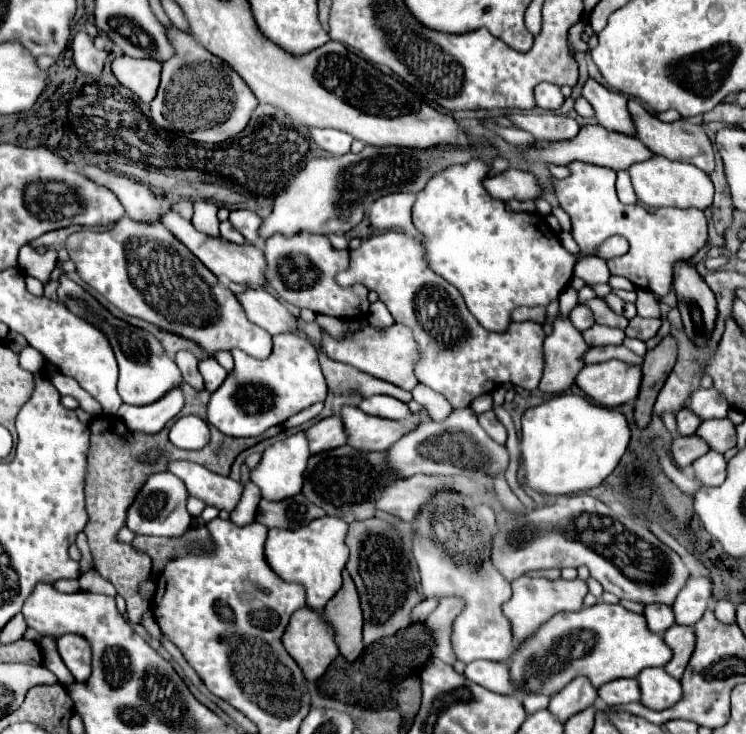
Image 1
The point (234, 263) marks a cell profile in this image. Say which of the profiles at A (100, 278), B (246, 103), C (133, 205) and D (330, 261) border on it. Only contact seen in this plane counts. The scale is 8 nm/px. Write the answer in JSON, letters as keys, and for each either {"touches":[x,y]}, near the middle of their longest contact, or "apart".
{"A":{"touches":[190,251]},"B":"apart","C":{"touches":[162,214]},"D":{"touches":[264,264]}}

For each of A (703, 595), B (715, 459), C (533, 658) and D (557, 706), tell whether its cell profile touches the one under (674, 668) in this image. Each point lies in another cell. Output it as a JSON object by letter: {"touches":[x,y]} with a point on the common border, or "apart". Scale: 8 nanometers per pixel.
{"A":{"touches":[684,625]},"B":"apart","C":{"touches":[670,648]},"D":"apart"}

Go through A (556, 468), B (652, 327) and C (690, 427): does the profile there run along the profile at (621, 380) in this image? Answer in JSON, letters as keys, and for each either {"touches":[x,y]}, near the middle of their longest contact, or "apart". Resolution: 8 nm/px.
{"A":{"touches":[597,403]},"B":"apart","C":"apart"}

